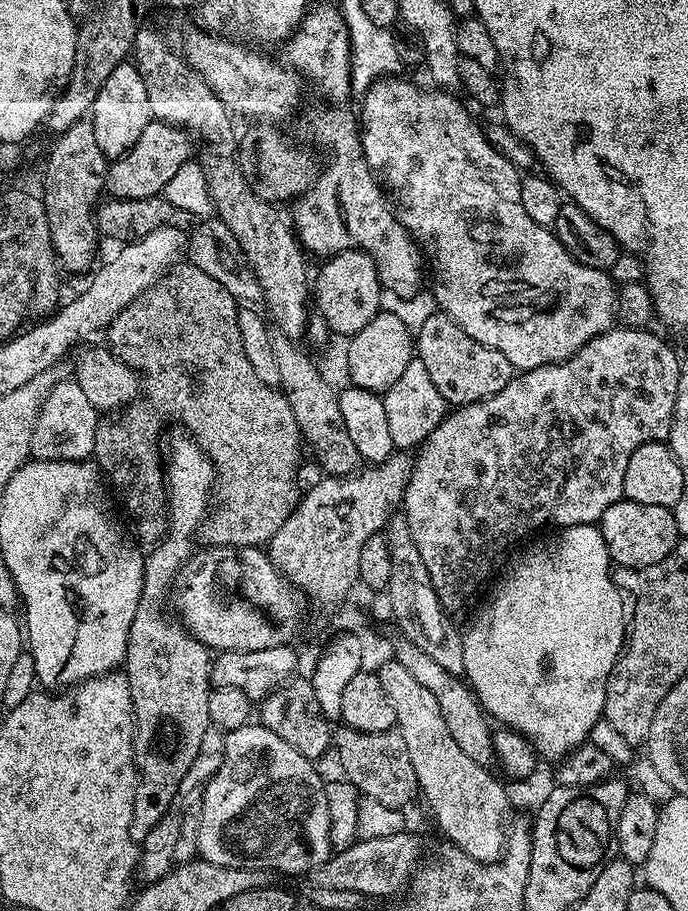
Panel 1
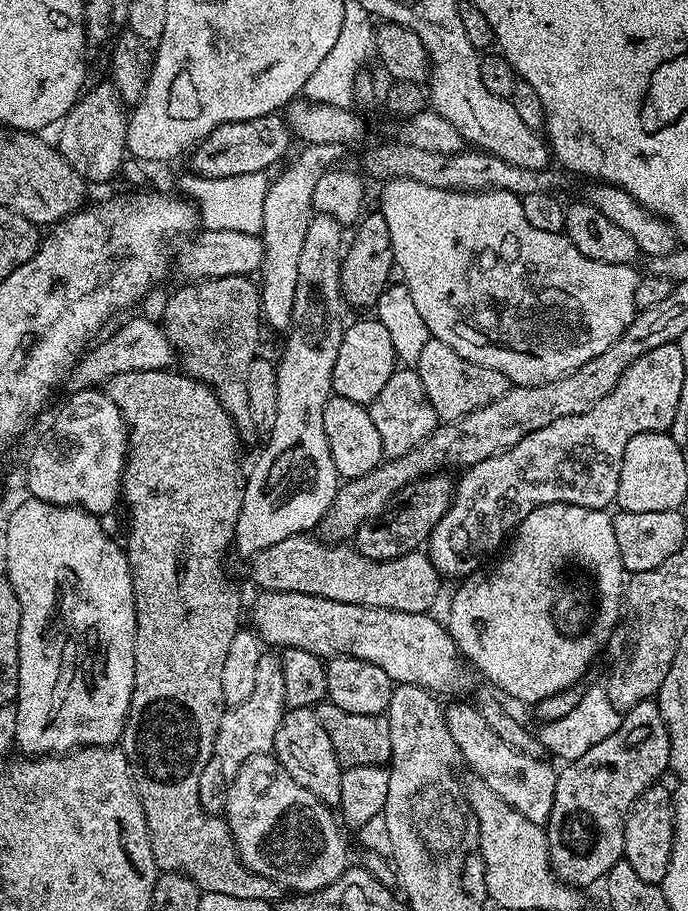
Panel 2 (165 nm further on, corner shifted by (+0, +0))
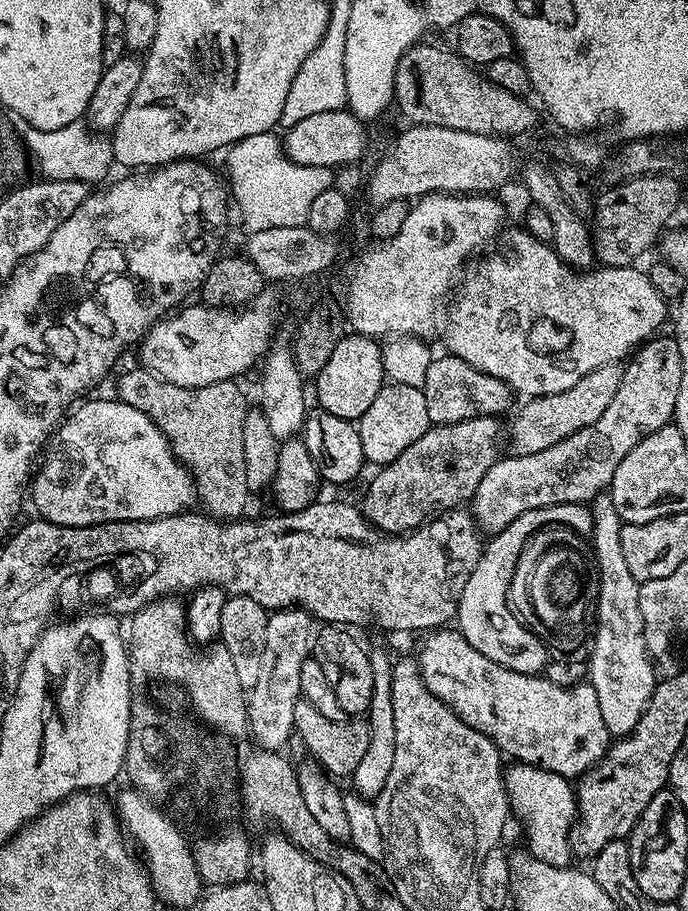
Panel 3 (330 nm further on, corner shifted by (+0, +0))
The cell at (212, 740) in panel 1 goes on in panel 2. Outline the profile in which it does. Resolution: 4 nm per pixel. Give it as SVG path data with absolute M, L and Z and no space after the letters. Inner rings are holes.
M261 651L254 678L254 691L251 692L250 698L246 698L246 702L224 709L212 747L212 756L206 766L202 766L202 778L198 778L200 805L209 814L223 813L224 803L228 801L228 787L234 782L243 764L250 758L263 756L274 749L274 738L286 711L286 678L280 658L279 651Z

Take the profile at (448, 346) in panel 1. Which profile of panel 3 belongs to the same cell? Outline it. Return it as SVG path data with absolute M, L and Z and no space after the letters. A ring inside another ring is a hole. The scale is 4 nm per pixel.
M451 354L437 355L426 370L424 393L426 408L430 410L433 425L453 424L466 418L482 418L483 416L503 417L508 407L513 407L514 393L512 387Z

